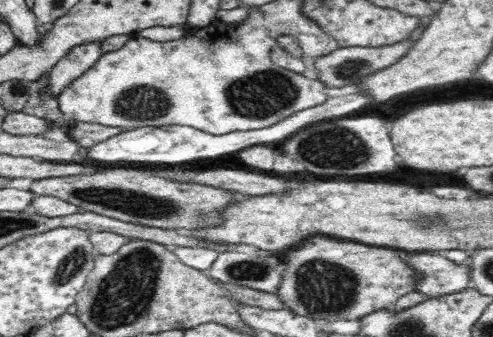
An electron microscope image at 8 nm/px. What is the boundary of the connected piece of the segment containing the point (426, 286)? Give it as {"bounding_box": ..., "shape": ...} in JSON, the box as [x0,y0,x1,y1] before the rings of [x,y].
{"bounding_box":[410,253,472,298],"shape":[[[410,253],[410,265],[416,269],[416,273],[424,273],[425,279],[417,286],[418,291],[425,294],[427,298],[437,298],[448,294],[458,294],[470,286],[472,277],[472,258],[468,262],[457,264],[445,256],[436,254],[418,254],[414,256]]]}

